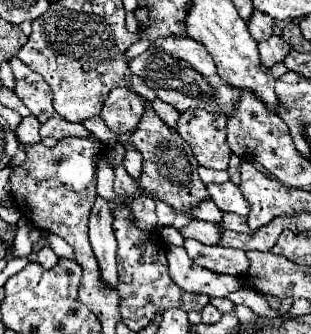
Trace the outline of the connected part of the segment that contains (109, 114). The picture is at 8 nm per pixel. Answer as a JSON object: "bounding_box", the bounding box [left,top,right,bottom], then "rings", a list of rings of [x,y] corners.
{"bounding_box":[101,88,147,136],"rings":[[[115,88],[109,92],[101,116],[117,136],[125,136],[137,128],[145,112],[145,104],[147,102],[129,88]]]}

